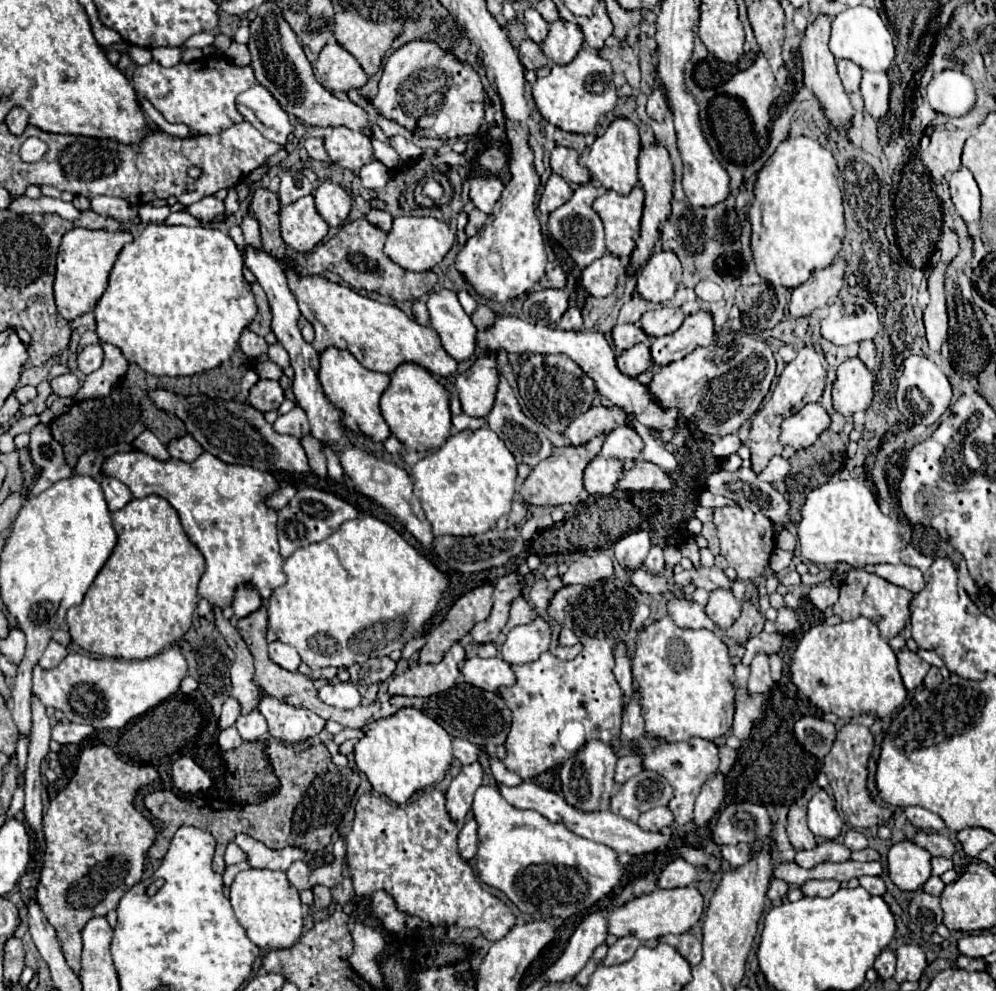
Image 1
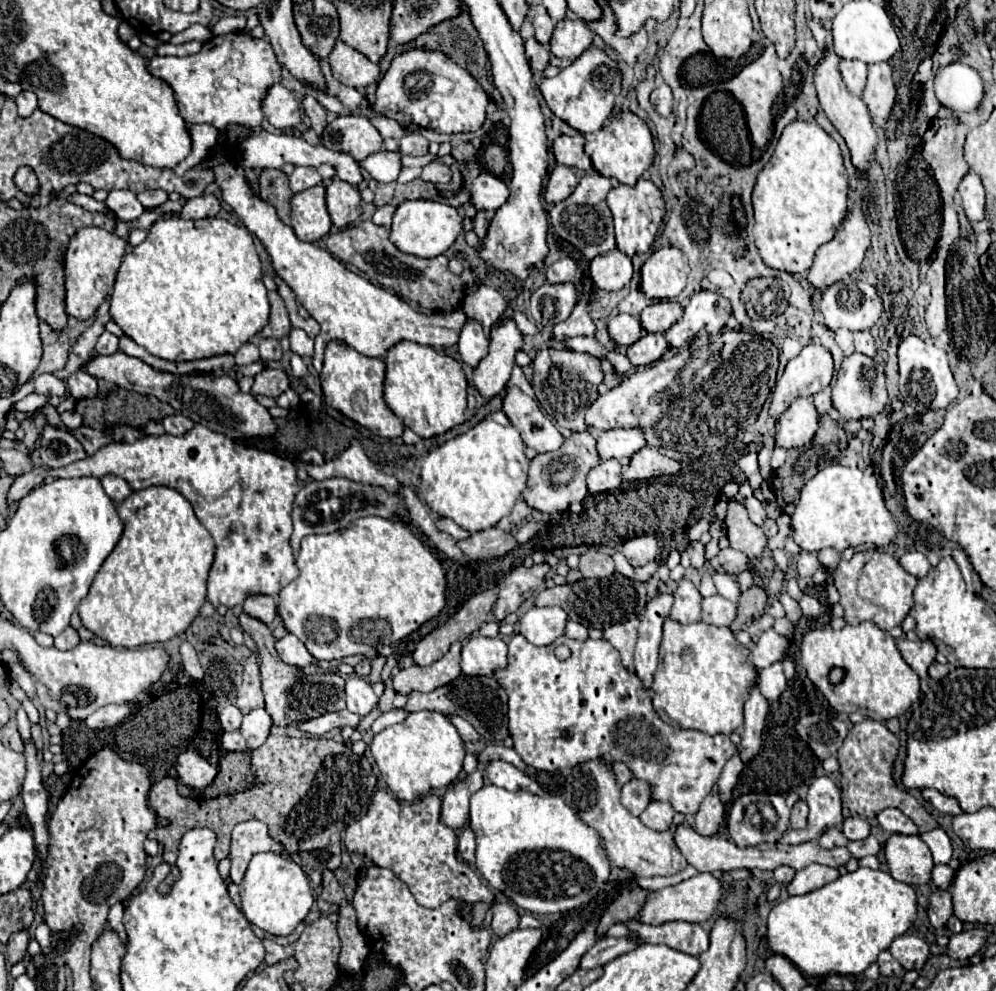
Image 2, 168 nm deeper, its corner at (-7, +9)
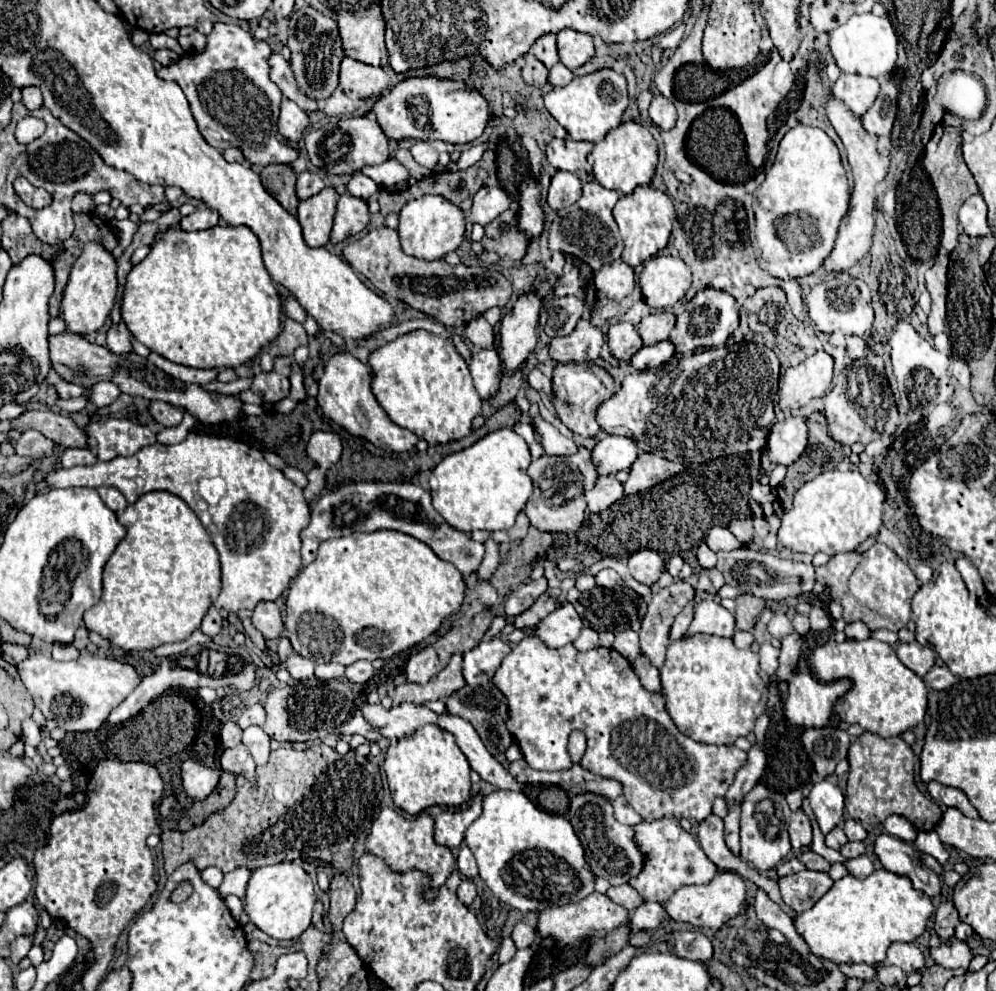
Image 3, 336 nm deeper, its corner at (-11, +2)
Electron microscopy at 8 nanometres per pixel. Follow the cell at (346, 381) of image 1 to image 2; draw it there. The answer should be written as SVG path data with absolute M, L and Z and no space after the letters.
M333 340L325 348L325 362L321 370L321 388L325 402L335 410L343 412L347 418L355 420L363 428L371 430L377 436L397 438L403 434L403 422L391 412L383 398L385 382L385 362L381 358L369 358L353 350L351 346Z

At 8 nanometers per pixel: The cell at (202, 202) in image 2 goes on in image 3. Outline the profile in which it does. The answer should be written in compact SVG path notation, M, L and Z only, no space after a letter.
M209 207L197 209L193 215L187 215L181 219L181 229L183 231L201 231L201 229L211 229L219 221L219 213Z

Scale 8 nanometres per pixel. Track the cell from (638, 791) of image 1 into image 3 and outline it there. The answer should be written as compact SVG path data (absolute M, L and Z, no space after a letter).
M617 797L617 799L613 801L613 809L615 809L615 819L617 819L619 823L625 823L625 825L631 825L631 827L633 827L633 825L637 825L637 823L643 821L641 815L635 813L633 807L627 803L625 797Z

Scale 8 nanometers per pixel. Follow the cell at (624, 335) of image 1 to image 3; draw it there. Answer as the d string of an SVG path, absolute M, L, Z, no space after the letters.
M615 323L607 331L607 345L613 357L629 361L643 347L643 341L631 323Z

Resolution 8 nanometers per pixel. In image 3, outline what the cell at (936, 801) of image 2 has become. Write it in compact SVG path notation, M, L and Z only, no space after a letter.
M931 781L931 783L927 785L927 789L929 789L929 795L931 795L937 803L941 803L941 805L951 805L951 807L959 809L963 815L973 817L973 819L979 819L977 809L969 803L967 795L965 795L961 789L945 787L945 785L937 783L937 781Z

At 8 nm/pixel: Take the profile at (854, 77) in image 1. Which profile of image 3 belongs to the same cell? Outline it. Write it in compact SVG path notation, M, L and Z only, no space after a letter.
M841 73L841 77L831 87L831 97L843 101L855 117L865 115L865 111L873 105L877 93L879 93L877 79L861 77L861 75L847 75L847 73Z

